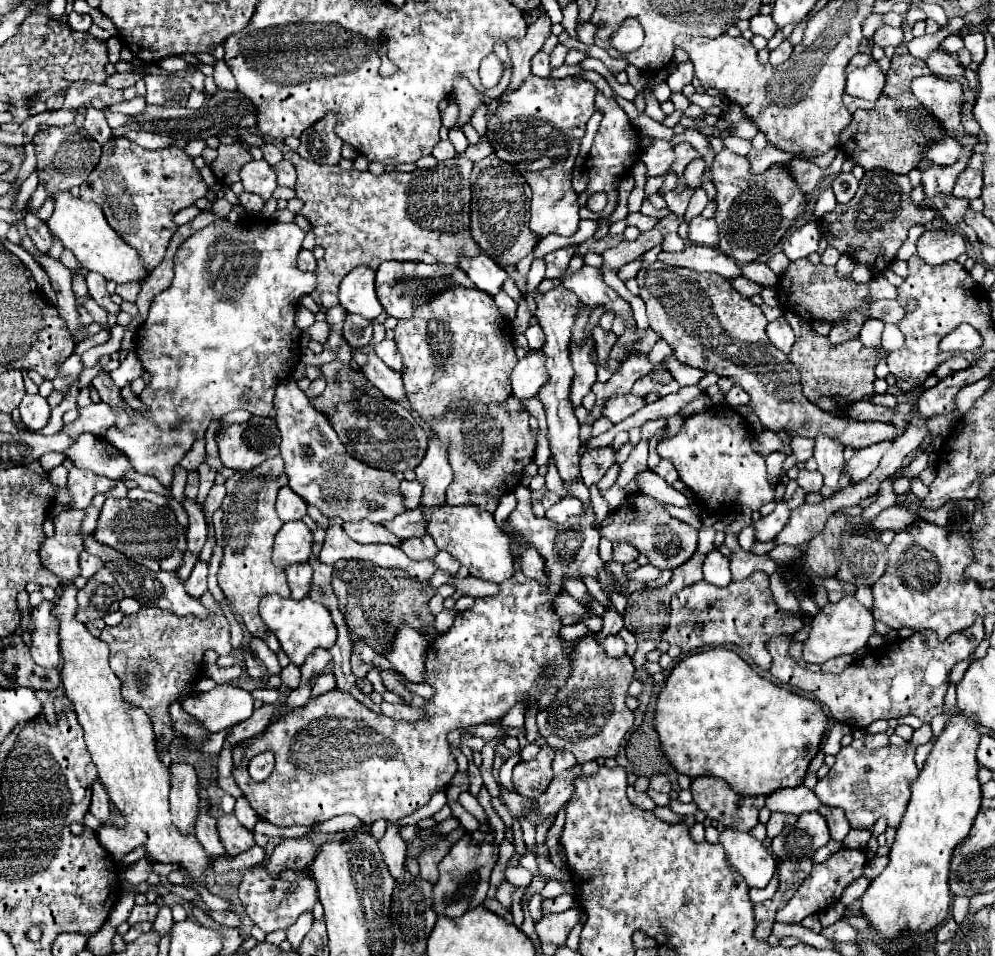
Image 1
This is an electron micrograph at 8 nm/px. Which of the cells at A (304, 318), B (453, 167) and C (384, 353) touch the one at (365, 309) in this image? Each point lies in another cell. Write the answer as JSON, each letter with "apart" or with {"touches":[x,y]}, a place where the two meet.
{"A":"apart","B":{"touches":[347,274]},"C":"apart"}

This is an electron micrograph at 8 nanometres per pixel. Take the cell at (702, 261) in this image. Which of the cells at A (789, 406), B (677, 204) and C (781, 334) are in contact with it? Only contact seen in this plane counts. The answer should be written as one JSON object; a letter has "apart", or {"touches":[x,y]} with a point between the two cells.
{"A":{"touches":[692,270]},"B":"apart","C":"apart"}

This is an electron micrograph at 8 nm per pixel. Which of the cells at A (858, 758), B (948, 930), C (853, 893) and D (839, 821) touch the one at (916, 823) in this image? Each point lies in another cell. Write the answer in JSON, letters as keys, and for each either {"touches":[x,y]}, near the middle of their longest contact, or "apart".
{"A":{"touches":[909,800]},"B":{"touches":[943,921]},"C":{"touches":[866,890]},"D":"apart"}

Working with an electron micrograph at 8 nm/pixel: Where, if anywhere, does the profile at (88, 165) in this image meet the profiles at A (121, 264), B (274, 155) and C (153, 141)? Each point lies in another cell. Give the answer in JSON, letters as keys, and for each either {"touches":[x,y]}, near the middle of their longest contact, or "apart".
{"A":{"touches":[60,191]},"B":"apart","C":"apart"}

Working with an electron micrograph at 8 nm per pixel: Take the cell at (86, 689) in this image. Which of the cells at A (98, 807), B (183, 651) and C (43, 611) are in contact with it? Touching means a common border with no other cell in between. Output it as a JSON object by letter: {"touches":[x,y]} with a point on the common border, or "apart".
{"A":{"touches":[105,792]},"B":{"touches":[121,687]},"C":{"touches":[56,631]}}

